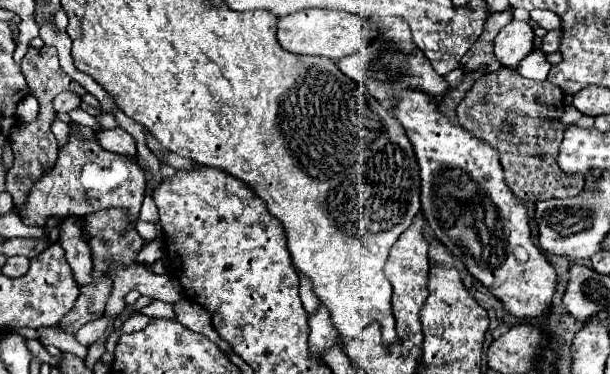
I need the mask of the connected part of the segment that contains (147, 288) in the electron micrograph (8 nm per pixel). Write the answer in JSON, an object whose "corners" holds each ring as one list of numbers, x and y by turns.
{"corners":[[133,263,131,267,115,267,115,275,111,275,111,281,113,281,113,291,107,305,107,311,111,315,119,315,125,311,123,299,133,289,165,303,177,303,183,297,183,289,177,279,173,279,167,273,155,275,147,271,145,265,137,263]]}

